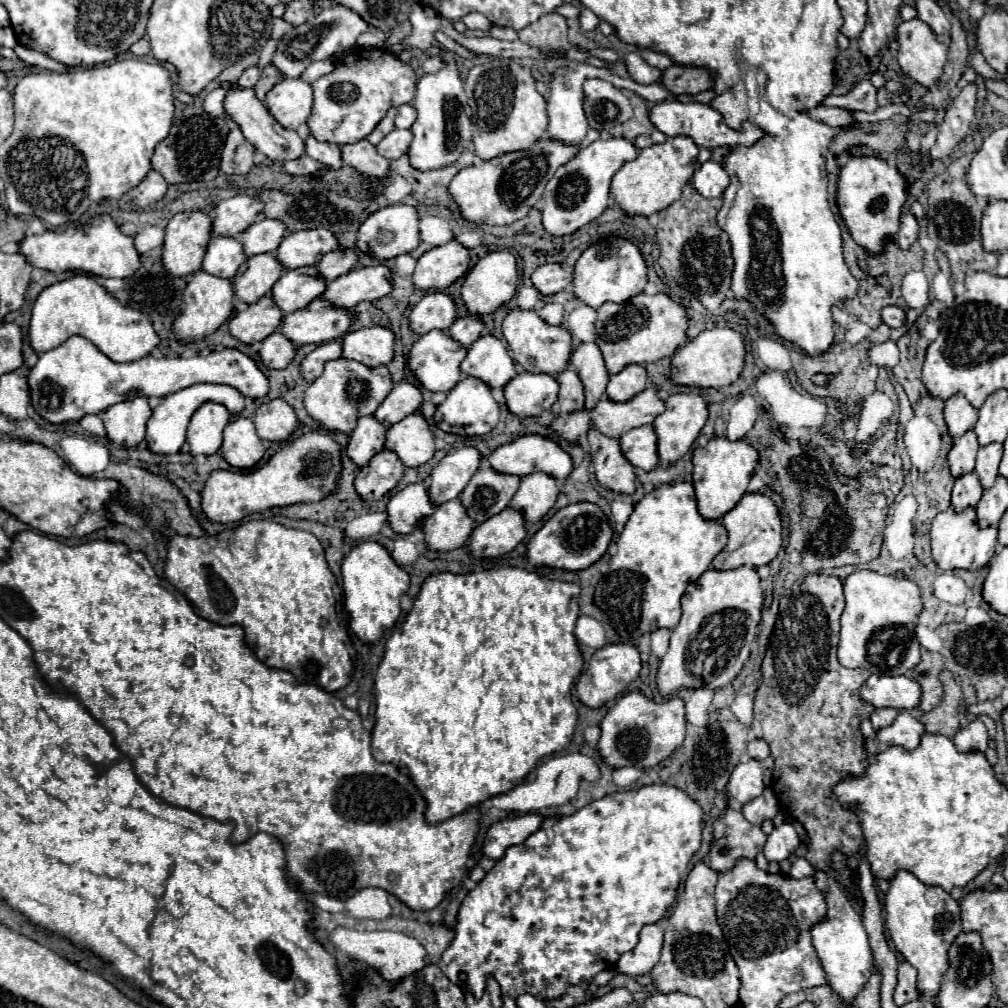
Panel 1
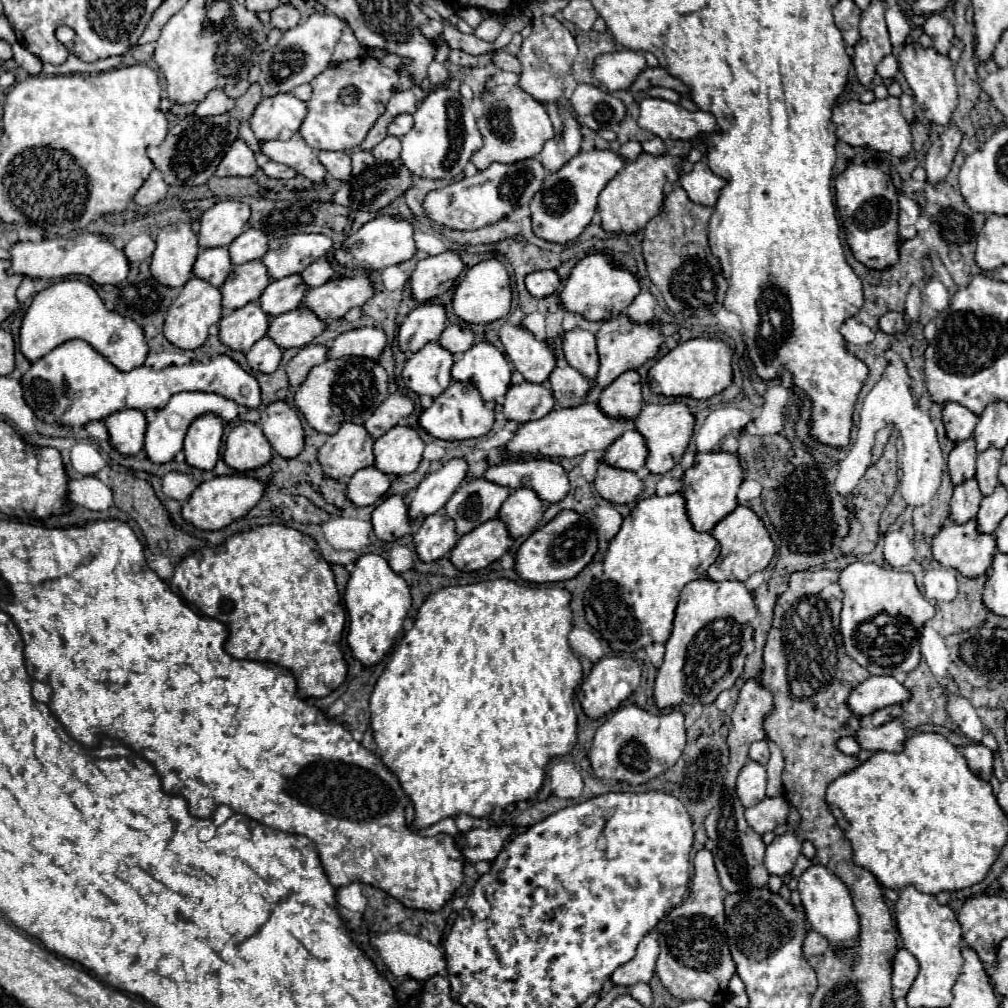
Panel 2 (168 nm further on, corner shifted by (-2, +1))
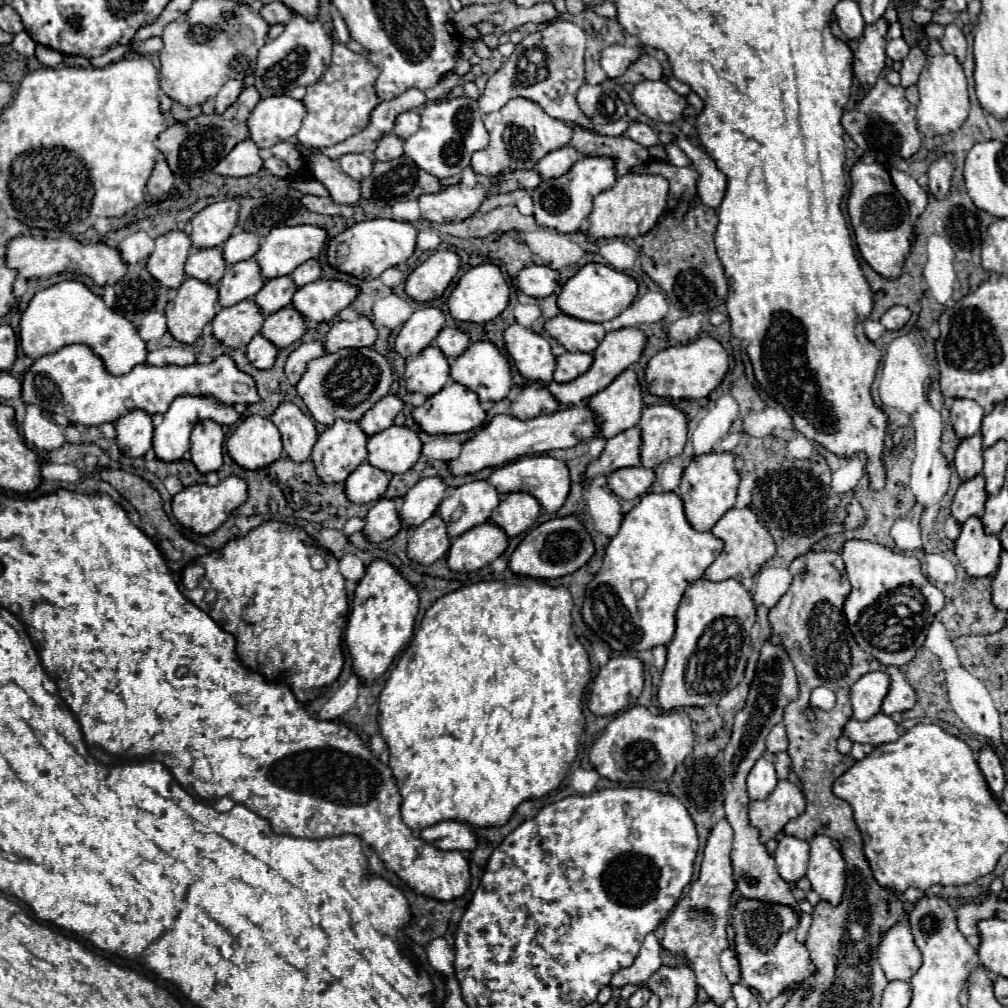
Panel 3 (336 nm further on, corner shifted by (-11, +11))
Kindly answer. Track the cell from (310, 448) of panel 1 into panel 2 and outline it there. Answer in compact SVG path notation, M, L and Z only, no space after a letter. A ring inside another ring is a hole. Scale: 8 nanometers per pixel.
M248 475L214 477L210 481L204 481L198 485L198 489L192 493L188 503L184 505L182 517L198 529L216 531L216 529L222 529L222 527L230 525L232 521L244 517L262 499L264 491L266 491L266 483L262 483L254 477L248 477Z

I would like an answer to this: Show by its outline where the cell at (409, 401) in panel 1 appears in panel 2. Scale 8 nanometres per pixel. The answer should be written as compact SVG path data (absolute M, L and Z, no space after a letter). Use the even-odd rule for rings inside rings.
M388 395L384 403L370 415L364 427L372 437L380 437L382 433L398 425L402 419L410 417L412 411L414 411L414 401L408 395Z

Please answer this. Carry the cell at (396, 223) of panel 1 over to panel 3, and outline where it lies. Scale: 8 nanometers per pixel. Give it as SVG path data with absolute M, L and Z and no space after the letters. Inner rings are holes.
M371 219L347 227L327 243L327 261L341 273L357 279L377 279L385 269L405 263L415 251L417 231L411 223L399 223L391 219Z

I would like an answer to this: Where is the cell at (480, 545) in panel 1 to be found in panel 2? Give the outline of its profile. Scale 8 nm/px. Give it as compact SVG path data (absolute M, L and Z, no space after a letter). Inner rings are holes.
M490 519L462 535L452 549L452 563L460 571L478 571L500 559L514 539L502 519Z

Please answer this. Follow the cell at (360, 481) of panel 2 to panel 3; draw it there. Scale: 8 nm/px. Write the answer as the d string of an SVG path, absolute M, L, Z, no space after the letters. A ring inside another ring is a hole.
M363 463L359 465L345 481L345 495L351 503L363 505L377 501L387 491L389 475L385 471L379 471L377 467Z

